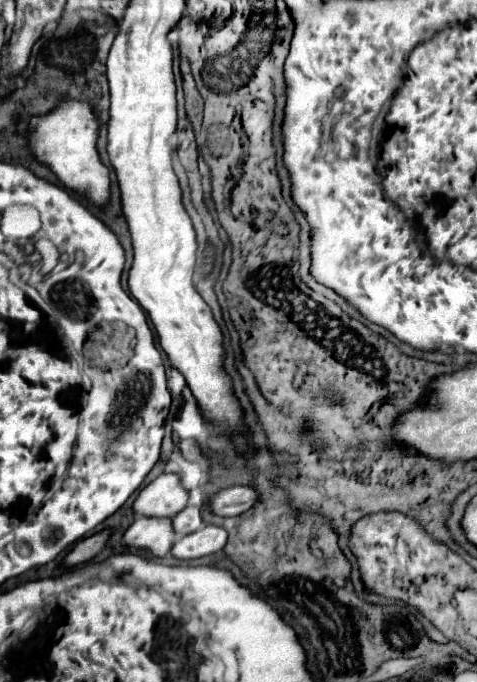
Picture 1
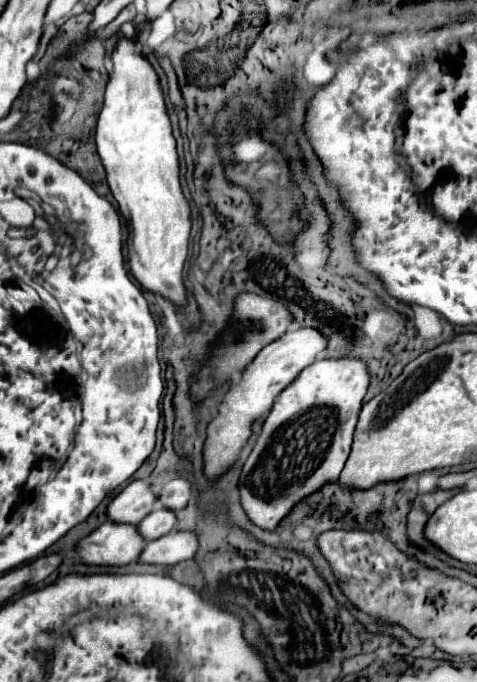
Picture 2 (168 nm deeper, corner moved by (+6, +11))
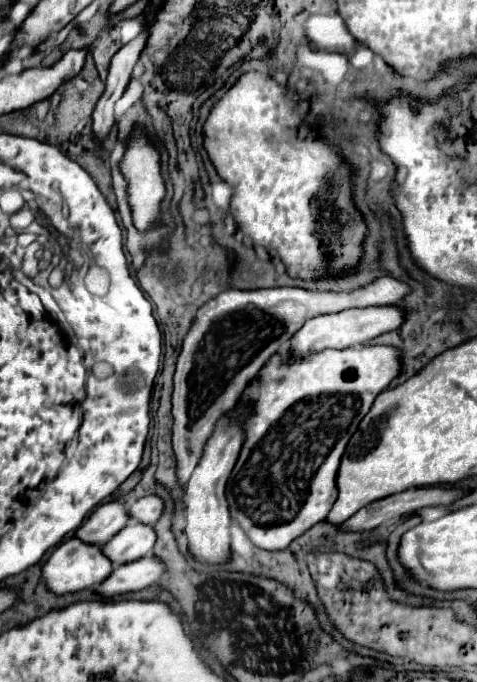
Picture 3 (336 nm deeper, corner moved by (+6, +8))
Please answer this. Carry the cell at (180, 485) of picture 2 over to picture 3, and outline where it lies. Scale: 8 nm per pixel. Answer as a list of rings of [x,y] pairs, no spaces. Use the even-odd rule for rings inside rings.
[[[149,494],[145,498],[139,498],[131,508],[131,518],[143,524],[155,524],[165,510],[165,500],[159,494]]]

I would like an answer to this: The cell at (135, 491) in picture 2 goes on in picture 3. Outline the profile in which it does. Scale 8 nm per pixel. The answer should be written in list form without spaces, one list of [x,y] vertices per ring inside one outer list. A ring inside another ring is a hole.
[[[121,500],[105,502],[89,516],[89,520],[77,530],[75,536],[81,540],[89,540],[89,544],[105,544],[129,522],[129,510]]]

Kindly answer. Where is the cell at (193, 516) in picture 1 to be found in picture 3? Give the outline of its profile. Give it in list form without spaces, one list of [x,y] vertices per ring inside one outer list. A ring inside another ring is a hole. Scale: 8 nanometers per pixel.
[[[129,522],[113,540],[105,544],[105,552],[113,556],[113,564],[127,564],[129,560],[137,560],[153,550],[157,542],[157,532],[149,524]]]

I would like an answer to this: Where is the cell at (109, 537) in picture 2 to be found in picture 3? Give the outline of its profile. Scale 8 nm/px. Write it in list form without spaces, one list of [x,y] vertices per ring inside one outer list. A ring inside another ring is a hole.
[[[71,538],[63,542],[47,560],[43,566],[43,578],[47,582],[47,588],[55,594],[65,592],[77,592],[83,588],[91,588],[93,584],[101,584],[105,578],[109,578],[113,570],[113,562],[103,554],[103,546],[99,544],[87,544],[79,538]]]

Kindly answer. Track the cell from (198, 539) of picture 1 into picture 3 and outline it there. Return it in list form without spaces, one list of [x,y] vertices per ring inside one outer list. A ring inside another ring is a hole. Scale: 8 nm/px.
[[[147,554],[139,560],[117,566],[113,570],[113,576],[109,576],[109,580],[97,586],[97,592],[103,598],[115,598],[127,592],[147,588],[159,582],[165,574],[167,574],[167,564],[155,554]]]

